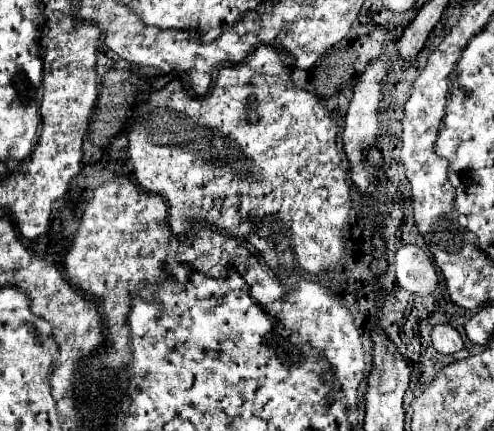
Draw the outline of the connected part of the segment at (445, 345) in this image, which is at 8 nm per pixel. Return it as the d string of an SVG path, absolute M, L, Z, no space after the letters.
M436 325L432 329L432 345L438 353L456 353L462 349L460 333L450 325Z

